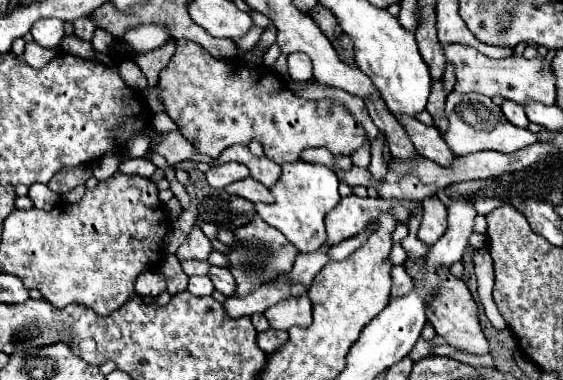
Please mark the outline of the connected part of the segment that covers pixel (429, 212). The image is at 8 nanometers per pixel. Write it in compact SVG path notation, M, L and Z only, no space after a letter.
M438 198L424 200L422 208L424 208L424 218L418 230L418 238L426 246L432 246L446 232L446 208Z

